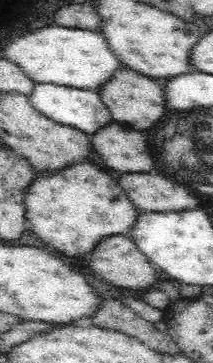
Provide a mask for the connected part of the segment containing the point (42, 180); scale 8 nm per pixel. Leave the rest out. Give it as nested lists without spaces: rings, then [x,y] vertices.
[[[73,161],[60,169],[37,171],[33,183],[25,191],[25,211],[27,221],[31,223],[31,231],[47,245],[57,249],[66,260],[91,253],[91,249],[101,237],[129,234],[140,213],[113,177],[105,169],[89,161]]]

